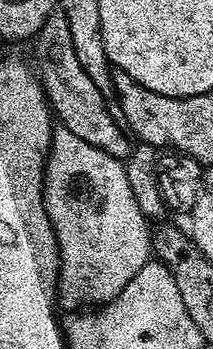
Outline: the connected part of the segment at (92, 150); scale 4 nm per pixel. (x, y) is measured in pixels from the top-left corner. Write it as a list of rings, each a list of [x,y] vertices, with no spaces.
[[[62,126],[51,133],[51,148],[43,169],[43,201],[59,243],[57,304],[64,313],[78,313],[117,298],[133,276],[152,259],[153,232],[147,217],[141,214],[141,206],[137,206],[137,198],[133,198],[124,161],[105,154],[105,150],[97,146],[89,146],[85,138],[77,138],[77,134]]]

